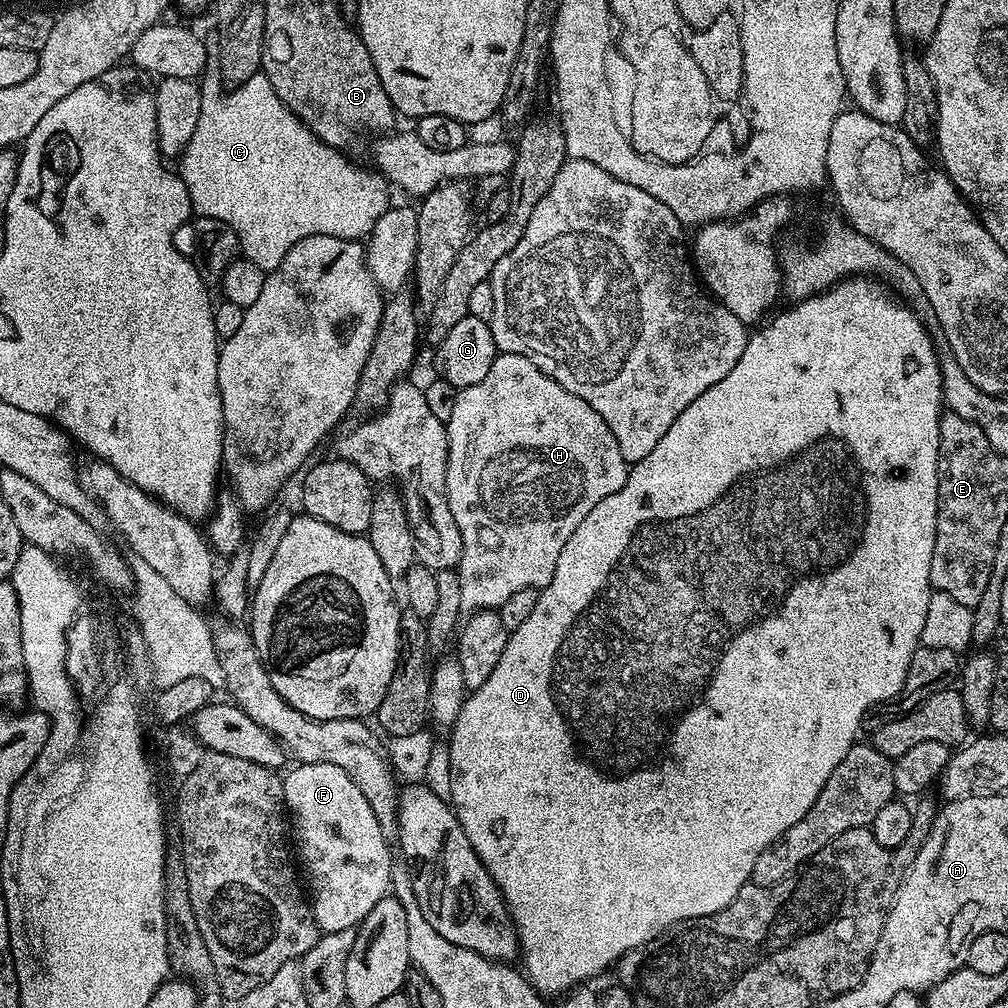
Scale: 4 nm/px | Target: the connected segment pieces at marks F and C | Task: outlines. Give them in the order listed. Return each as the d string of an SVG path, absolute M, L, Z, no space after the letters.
M325 763L299 764L293 769L283 777L283 796L291 827L292 824L296 827L294 852L303 875L304 872L308 875L308 884L312 887L311 919L316 921L321 933L356 928L366 914L378 906L380 899L389 895L394 863L392 852L388 849L391 848L390 842L382 838L382 826L378 826L378 818L374 818L370 802L366 801L366 796L354 785L346 770Z
M263 71L254 73L250 78L246 78L246 82L235 85L231 90L224 90L228 92L220 92L222 84L219 79L216 80L201 79L199 81L202 110L198 114L198 126L194 126L194 138L190 138L190 142L184 148L178 160L178 163L180 163L178 174L184 179L186 200L193 213L209 216L210 218L218 218L222 222L226 222L226 226L230 226L230 230L234 230L234 234L238 234L238 242L240 243L243 259L254 262L254 266L258 266L265 274L275 270L282 262L282 258L286 258L290 246L302 242L302 238L310 238L314 234L322 234L323 236L333 236L343 240L363 241L365 237L372 233L378 218L382 218L382 214L386 214L386 210L393 203L392 196L388 193L390 185L383 176L376 172L373 172L373 174L363 172L358 165L351 164L348 161L351 159L345 153L339 152L337 148L326 146L320 141L285 106L282 98L278 98L278 94L274 94L274 86L270 86L270 78L266 78Z

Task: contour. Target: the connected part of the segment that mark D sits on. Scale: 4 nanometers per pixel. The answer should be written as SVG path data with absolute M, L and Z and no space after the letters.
M867 274L849 276L825 292L793 303L793 308L785 312L777 311L763 325L765 328L761 332L753 331L749 335L746 350L742 350L742 358L738 358L734 370L730 370L722 382L714 382L706 394L698 394L698 398L694 398L694 402L690 402L690 406L686 406L686 410L674 418L674 426L662 434L658 446L654 446L646 458L629 467L622 490L610 494L610 498L602 498L602 502L598 502L598 506L594 506L594 510L590 510L590 514L578 522L578 530L570 534L570 542L562 546L562 554L558 554L558 566L554 566L554 578L540 592L530 618L526 618L522 626L509 631L506 650L502 650L498 666L494 666L490 678L486 678L482 686L471 689L465 695L462 710L450 726L452 737L446 741L446 747L450 754L452 811L456 813L462 830L466 830L466 838L470 838L470 846L474 846L482 866L486 866L490 878L494 878L504 896L508 912L516 924L522 960L524 956L522 971L528 977L529 984L545 998L560 998L574 988L587 985L592 982L588 980L602 975L608 967L609 971L631 948L643 948L646 942L661 936L667 928L679 926L685 920L709 916L725 908L736 897L738 890L751 881L758 854L762 854L762 850L770 847L779 836L786 834L794 822L806 818L806 810L810 810L810 806L814 806L814 798L822 794L822 786L826 786L826 778L834 774L834 766L838 766L852 745L857 743L859 736L856 735L861 735L865 714L880 706L883 700L895 701L906 682L910 658L914 658L917 648L921 647L922 625L926 622L926 609L930 607L934 591L930 582L930 562L934 554L938 514L938 442L944 383L940 377L941 357L936 356L936 348L920 321L923 319L907 303L899 299L892 300L893 293L884 292L883 287L885 285L879 279Z

